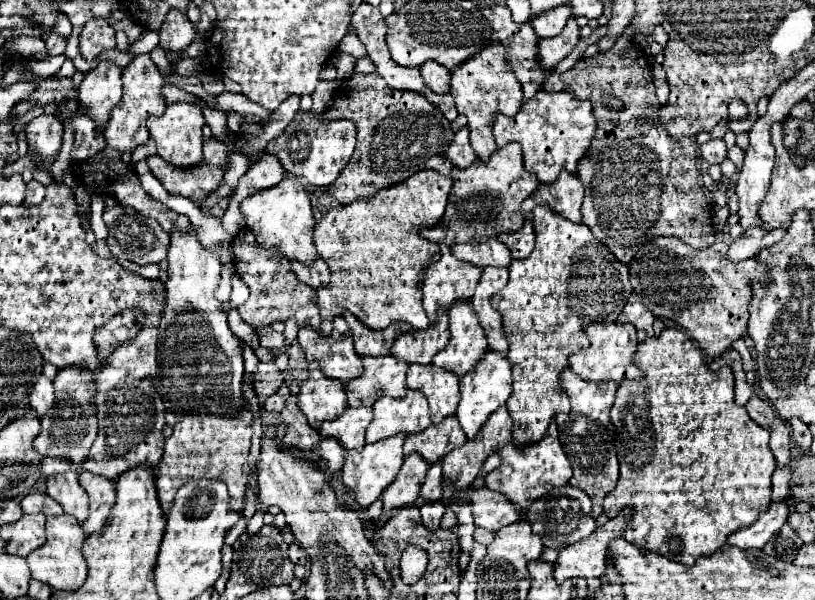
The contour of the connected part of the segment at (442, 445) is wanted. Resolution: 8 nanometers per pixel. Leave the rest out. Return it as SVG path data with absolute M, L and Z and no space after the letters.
M450 414L438 424L432 422L422 432L408 434L404 442L404 454L418 452L430 464L430 462L438 462L454 446L462 446L462 442L466 442L466 434L458 426L456 414Z

